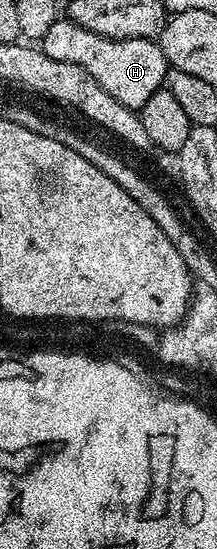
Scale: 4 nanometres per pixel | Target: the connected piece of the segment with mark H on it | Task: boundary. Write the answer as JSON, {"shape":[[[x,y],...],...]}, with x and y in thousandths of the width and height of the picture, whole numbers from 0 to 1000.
{"shape":[[[272,33],[217,62],[180,77],[184,91],[217,106],[253,106],[253,113],[327,113],[346,120],[382,120],[530,186],[567,186],[567,193],[641,200],[728,168],[760,151],[770,118],[737,78],[700,73],[516,73],[456,62],[419,62],[419,55],[382,55],[336,36]]]}

